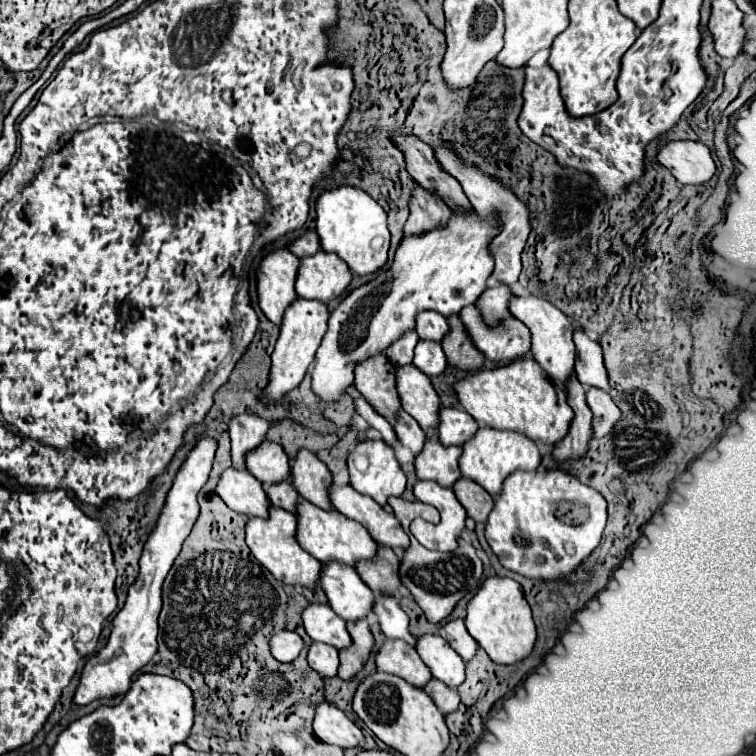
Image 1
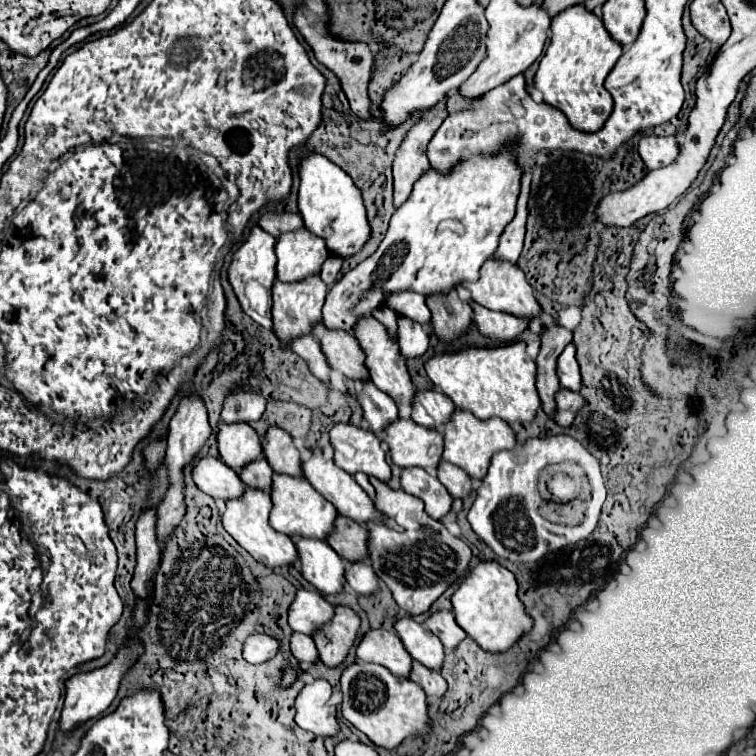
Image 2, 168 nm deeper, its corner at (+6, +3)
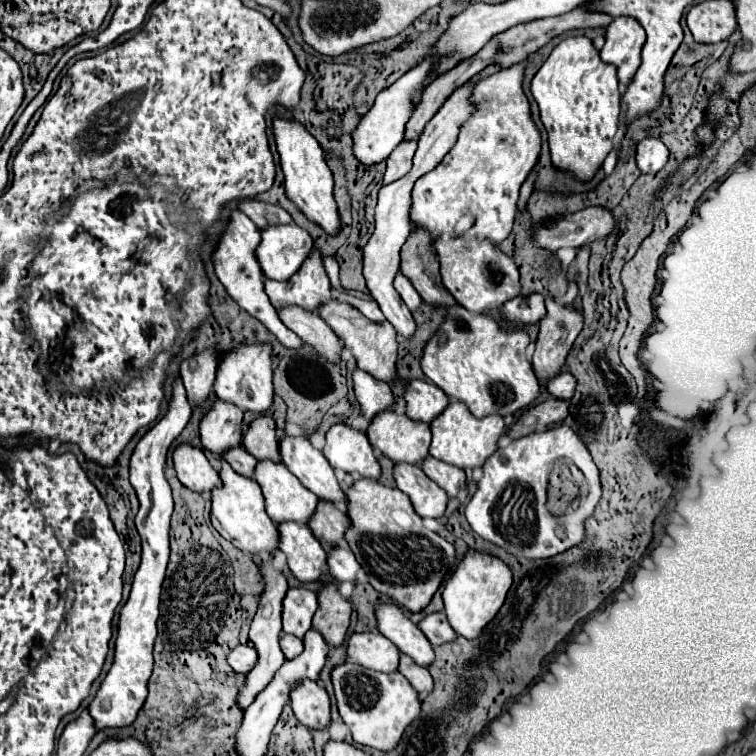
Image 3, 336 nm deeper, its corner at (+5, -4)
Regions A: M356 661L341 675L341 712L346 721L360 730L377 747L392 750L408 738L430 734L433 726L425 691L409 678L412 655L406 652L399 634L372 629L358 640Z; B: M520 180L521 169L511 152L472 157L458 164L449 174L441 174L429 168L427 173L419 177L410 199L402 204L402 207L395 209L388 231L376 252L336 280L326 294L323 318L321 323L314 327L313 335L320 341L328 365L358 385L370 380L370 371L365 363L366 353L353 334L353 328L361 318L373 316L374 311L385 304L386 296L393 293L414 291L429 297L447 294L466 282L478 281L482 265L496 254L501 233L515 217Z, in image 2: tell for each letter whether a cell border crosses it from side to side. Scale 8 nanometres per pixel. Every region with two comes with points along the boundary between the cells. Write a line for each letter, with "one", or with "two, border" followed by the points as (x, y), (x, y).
A: two, border (356, 659), (380, 664), (396, 676), (408, 678)
B: two, border (321, 321), (325, 329), (339, 329), (352, 332)

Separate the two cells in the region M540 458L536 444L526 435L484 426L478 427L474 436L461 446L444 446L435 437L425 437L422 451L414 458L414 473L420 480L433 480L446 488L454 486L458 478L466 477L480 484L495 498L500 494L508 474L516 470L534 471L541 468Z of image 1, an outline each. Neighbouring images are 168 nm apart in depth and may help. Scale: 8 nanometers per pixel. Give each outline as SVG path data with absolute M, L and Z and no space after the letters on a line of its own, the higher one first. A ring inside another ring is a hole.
M489 426L478 427L474 436L468 438L461 447L462 453L458 458L461 477L477 482L494 498L500 494L508 474L516 470L534 471L541 468L541 454L534 441L513 430L496 430Z
M435 437L426 438L422 451L414 458L414 473L420 480L433 480L451 488L461 477L458 458L462 447L444 446Z

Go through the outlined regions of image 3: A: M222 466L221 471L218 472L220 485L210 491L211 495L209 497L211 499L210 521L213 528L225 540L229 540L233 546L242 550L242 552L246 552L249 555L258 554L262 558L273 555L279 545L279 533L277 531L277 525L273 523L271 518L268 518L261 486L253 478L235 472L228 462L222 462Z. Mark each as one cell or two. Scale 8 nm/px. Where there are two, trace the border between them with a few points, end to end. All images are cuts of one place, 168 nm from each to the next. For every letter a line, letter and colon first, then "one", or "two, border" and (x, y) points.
A: one

